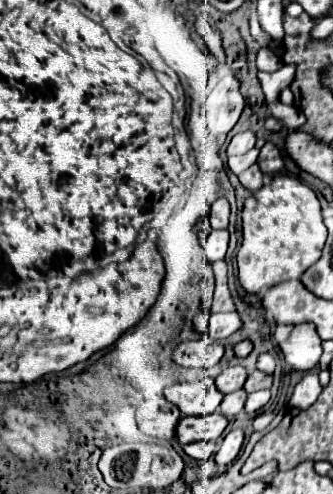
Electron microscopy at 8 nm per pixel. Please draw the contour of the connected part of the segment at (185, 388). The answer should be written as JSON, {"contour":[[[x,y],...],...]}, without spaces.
{"contour":[[[203,381],[177,383],[165,389],[167,401],[175,403],[183,415],[209,415],[221,403],[221,393],[207,389]]]}

